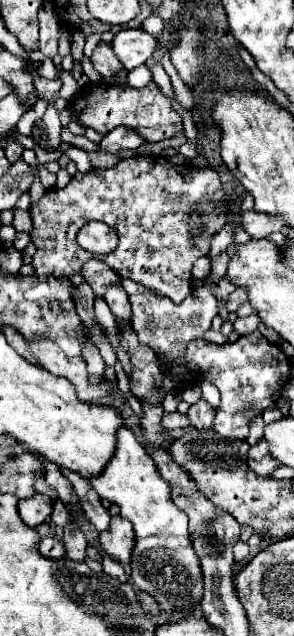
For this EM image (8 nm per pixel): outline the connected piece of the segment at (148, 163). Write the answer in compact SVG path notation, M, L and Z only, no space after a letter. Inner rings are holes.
M137 155L137 157L121 159L115 167L109 167L109 169L91 169L91 171L87 171L87 173L75 173L75 177L71 179L71 183L69 183L67 187L49 189L45 191L45 195L43 195L37 203L31 203L31 209L29 209L31 219L33 219L31 239L33 239L35 247L37 247L37 251L35 251L33 259L31 259L31 265L33 265L37 277L71 277L71 275L79 273L81 265L83 265L85 261L89 261L91 257L97 257L97 255L93 255L93 253L89 253L89 251L85 251L85 249L81 249L81 247L77 245L77 233L79 233L79 229L81 229L85 223L89 223L89 221L103 221L103 223L107 223L109 227L113 227L115 233L119 235L119 245L117 245L117 249L115 249L113 253L107 255L107 265L109 265L111 269L115 269L115 273L119 273L121 277L129 277L129 279L137 281L139 285L155 291L155 293L159 293L159 295L171 297L173 303L181 303L181 301L191 293L191 267L193 267L193 263L195 263L199 257L203 257L203 255L209 253L211 237L227 223L225 211L213 207L213 205L211 205L213 201L225 201L225 193L223 193L223 189L221 189L219 173L217 173L215 169L211 169L211 167L193 167L193 165L185 165L185 163L177 165L177 163L171 163L171 161L169 161L167 157L163 157L163 155L161 155L161 157L159 157L159 155L145 155L145 157L143 157L143 155ZM191 205L197 205L197 207L199 207L199 211L201 211L201 221L203 221L203 231L201 231L201 235L199 235L197 239L191 239L191 237L189 237L189 207L191 207Z

